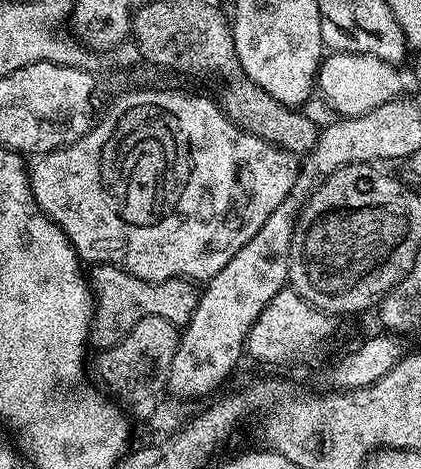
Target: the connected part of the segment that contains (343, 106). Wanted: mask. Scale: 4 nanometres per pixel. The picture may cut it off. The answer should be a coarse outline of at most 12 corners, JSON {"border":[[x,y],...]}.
{"border":[[332,52],[317,93],[340,118],[365,116],[404,92],[396,66]]}

